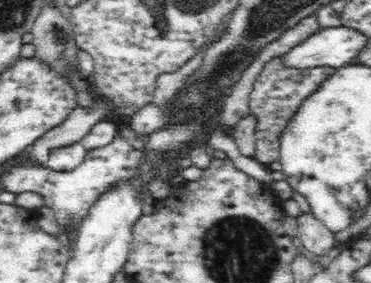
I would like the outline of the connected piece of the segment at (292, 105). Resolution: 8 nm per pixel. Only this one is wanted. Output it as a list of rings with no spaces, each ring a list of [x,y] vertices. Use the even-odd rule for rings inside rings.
[[[275,56],[263,64],[249,97],[250,113],[256,117],[257,122],[254,159],[264,166],[281,160],[279,154],[281,150],[280,140],[282,132],[285,131],[282,128],[298,112],[302,101],[316,92],[322,86],[322,82],[333,76],[335,71],[335,68],[330,65],[296,68],[288,67],[282,62],[282,56]]]

